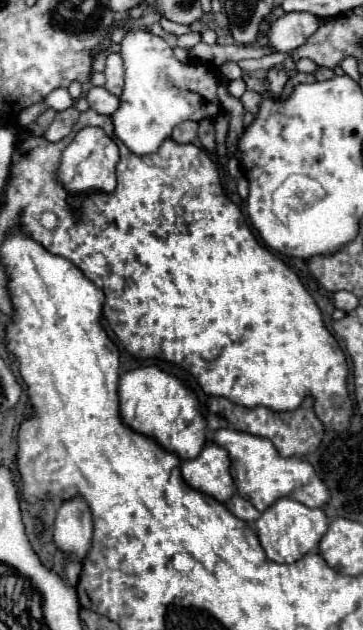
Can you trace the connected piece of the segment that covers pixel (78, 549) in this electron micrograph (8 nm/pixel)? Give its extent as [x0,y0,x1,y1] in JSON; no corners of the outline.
[53,497,93,561]

